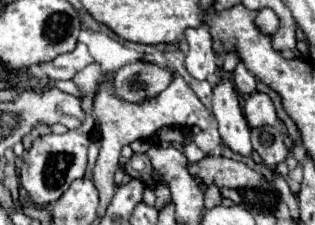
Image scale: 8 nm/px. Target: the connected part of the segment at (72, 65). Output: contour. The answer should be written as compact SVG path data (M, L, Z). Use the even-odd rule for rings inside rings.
M78 44L74 52L68 54L60 54L58 58L54 58L52 62L40 64L40 68L52 78L52 80L70 80L76 72L80 72L84 66L92 64L92 56L88 54L88 46L86 44Z

